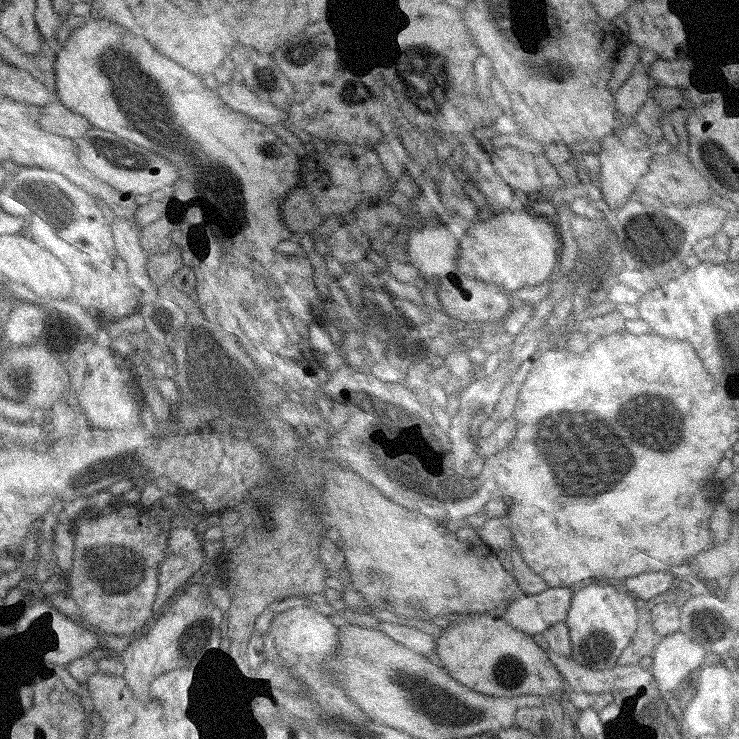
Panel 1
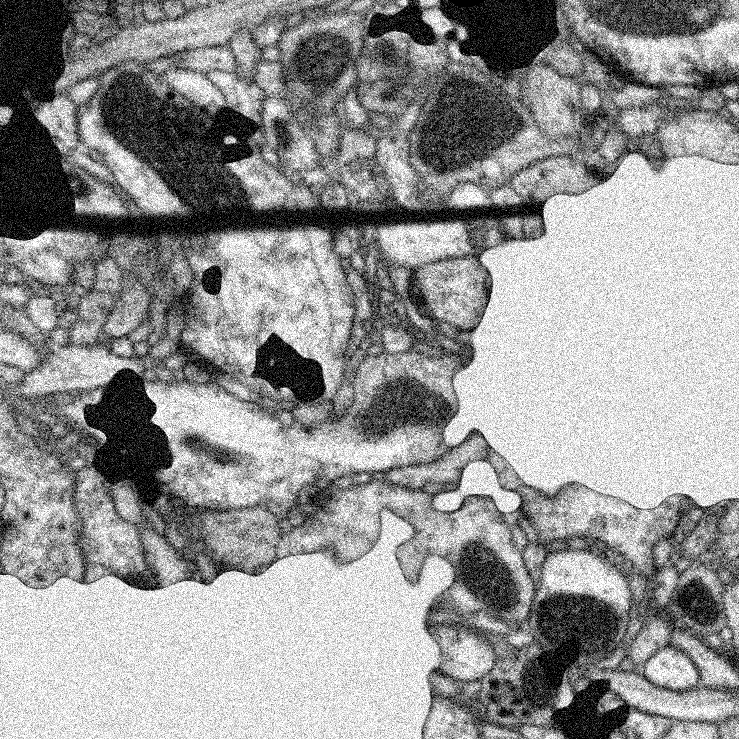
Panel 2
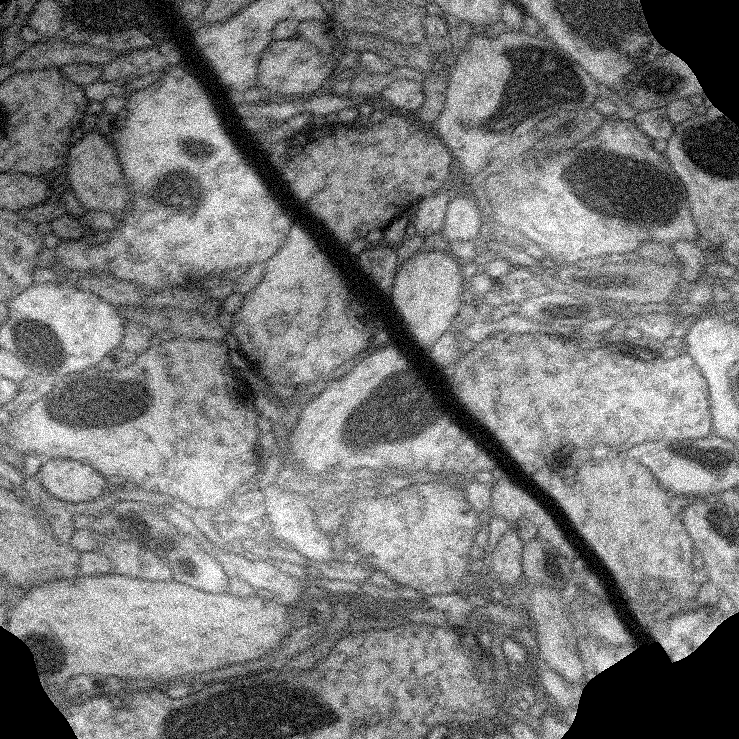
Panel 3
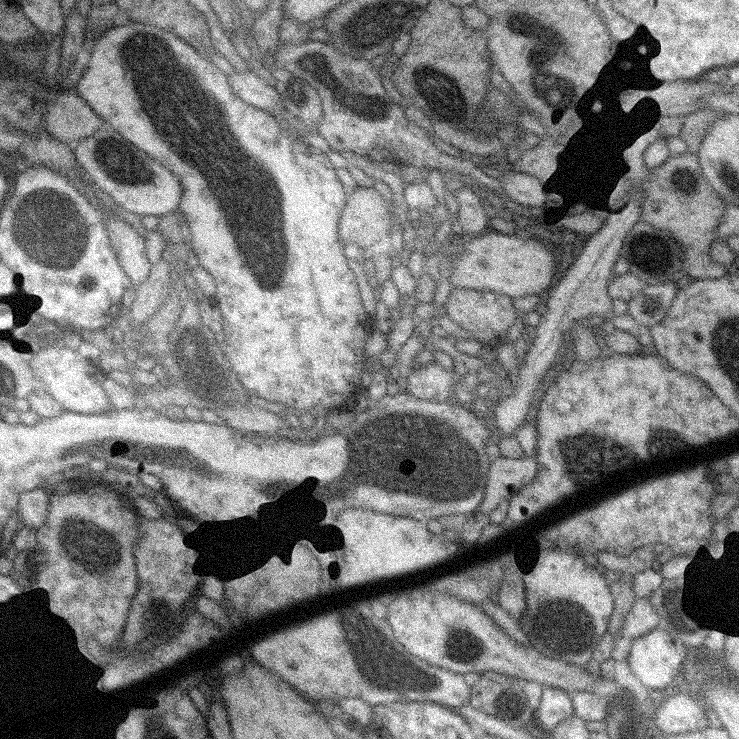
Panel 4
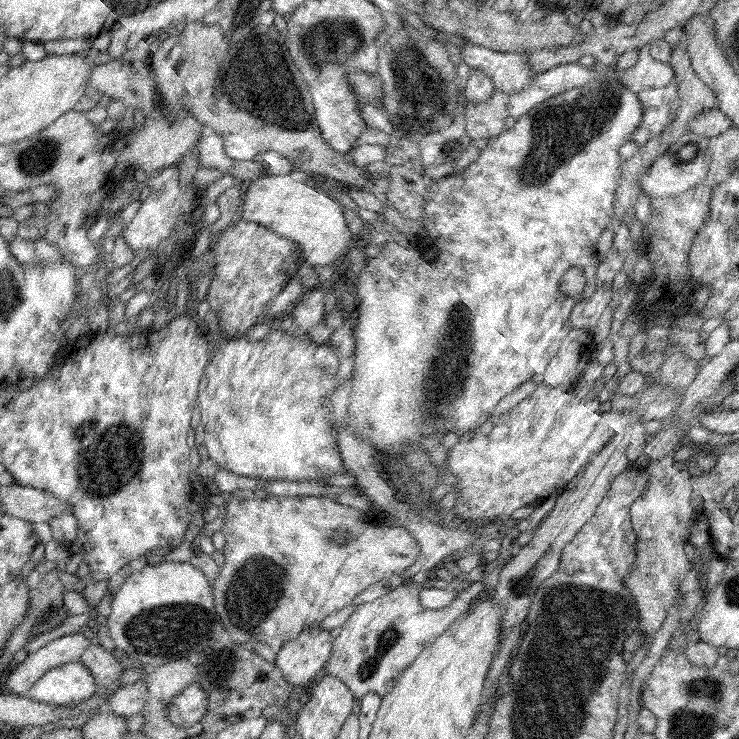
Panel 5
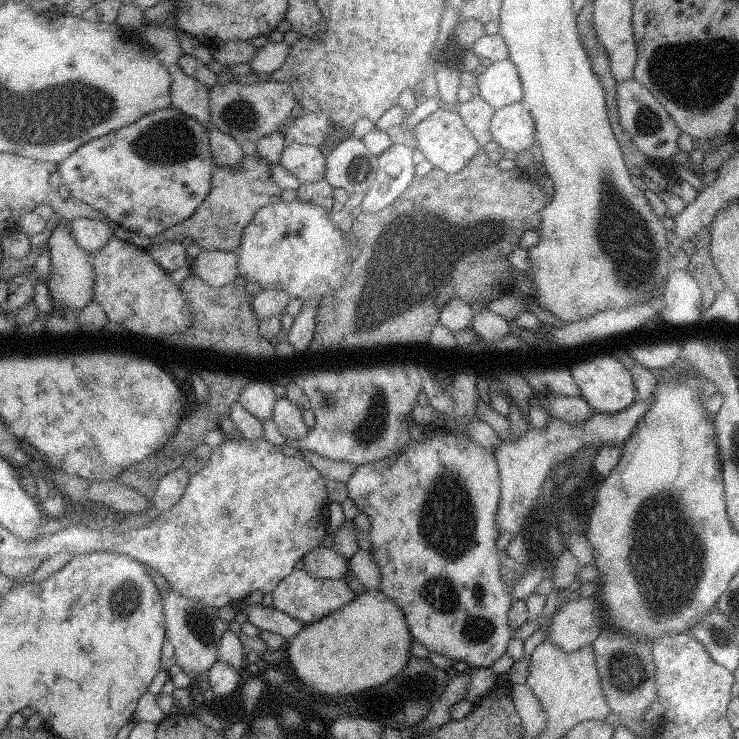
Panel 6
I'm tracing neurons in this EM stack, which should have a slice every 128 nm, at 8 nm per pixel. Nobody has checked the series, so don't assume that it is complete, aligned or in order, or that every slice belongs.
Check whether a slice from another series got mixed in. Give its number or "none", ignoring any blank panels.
6

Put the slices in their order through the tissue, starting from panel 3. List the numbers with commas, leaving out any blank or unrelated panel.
3, 5, 2, 4, 1

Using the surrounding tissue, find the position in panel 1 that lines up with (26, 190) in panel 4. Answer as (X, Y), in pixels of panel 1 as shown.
(13, 174)

